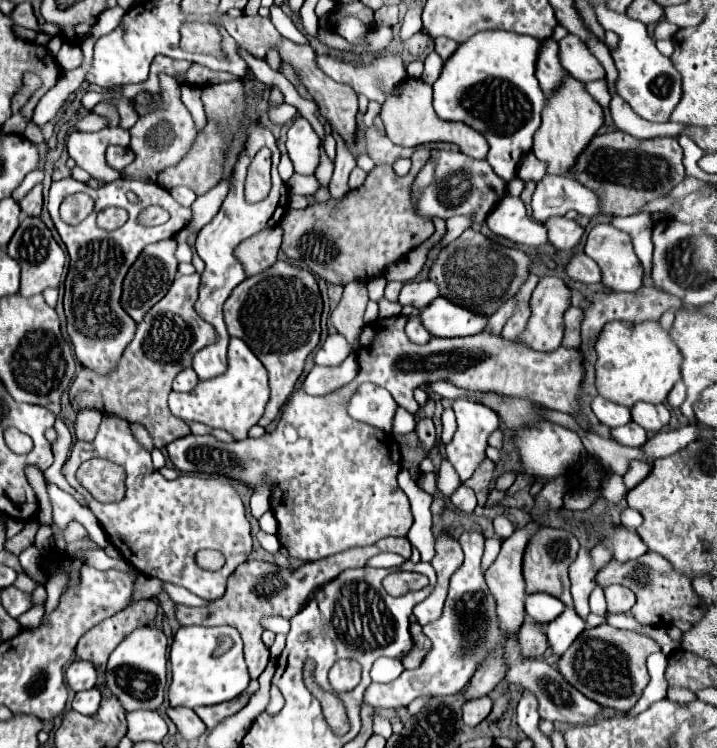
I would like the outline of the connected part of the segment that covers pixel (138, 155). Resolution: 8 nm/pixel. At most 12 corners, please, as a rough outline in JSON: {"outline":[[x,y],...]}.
{"outline":[[161,76],[159,110],[131,128],[129,180],[157,182],[197,136],[179,84]]}

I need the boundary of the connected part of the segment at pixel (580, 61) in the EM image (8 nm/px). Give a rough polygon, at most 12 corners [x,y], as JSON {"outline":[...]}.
{"outline":[[573,34],[559,42],[561,66],[581,82],[605,78],[599,60]]}

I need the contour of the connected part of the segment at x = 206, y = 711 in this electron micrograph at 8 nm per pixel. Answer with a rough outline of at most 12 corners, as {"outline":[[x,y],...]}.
{"outline":[[253,680],[235,700],[201,706],[195,712],[207,728],[215,728],[225,718],[237,712],[249,702],[259,684]]}

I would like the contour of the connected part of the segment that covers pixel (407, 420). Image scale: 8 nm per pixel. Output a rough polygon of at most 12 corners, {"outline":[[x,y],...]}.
{"outline":[[397,406],[391,434],[403,436],[415,430],[415,416]]}

